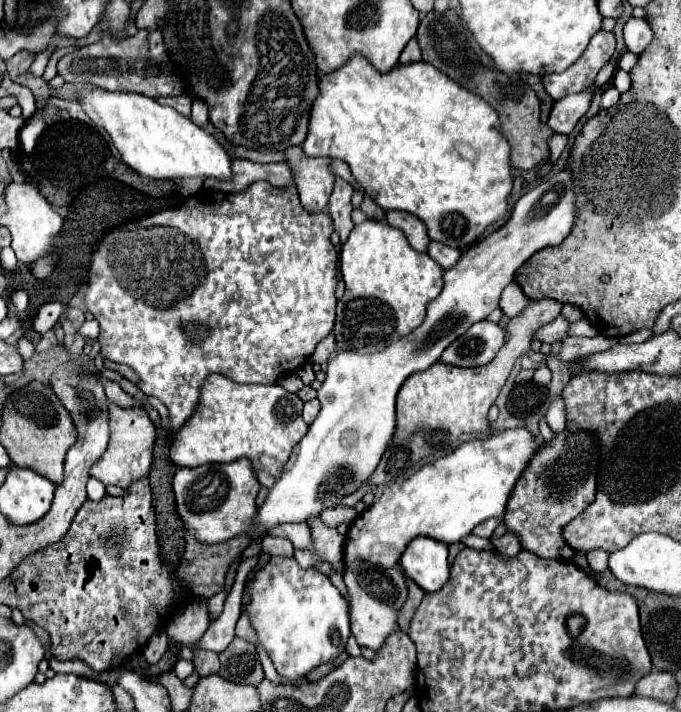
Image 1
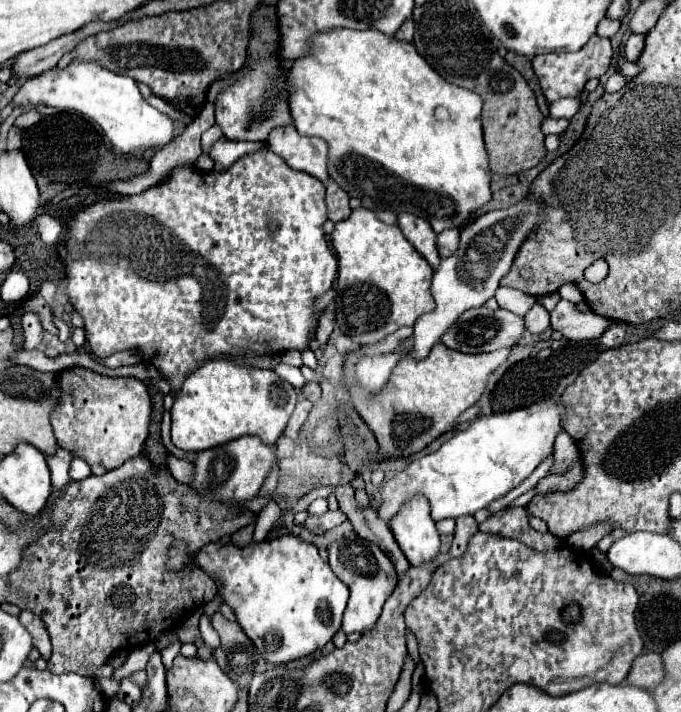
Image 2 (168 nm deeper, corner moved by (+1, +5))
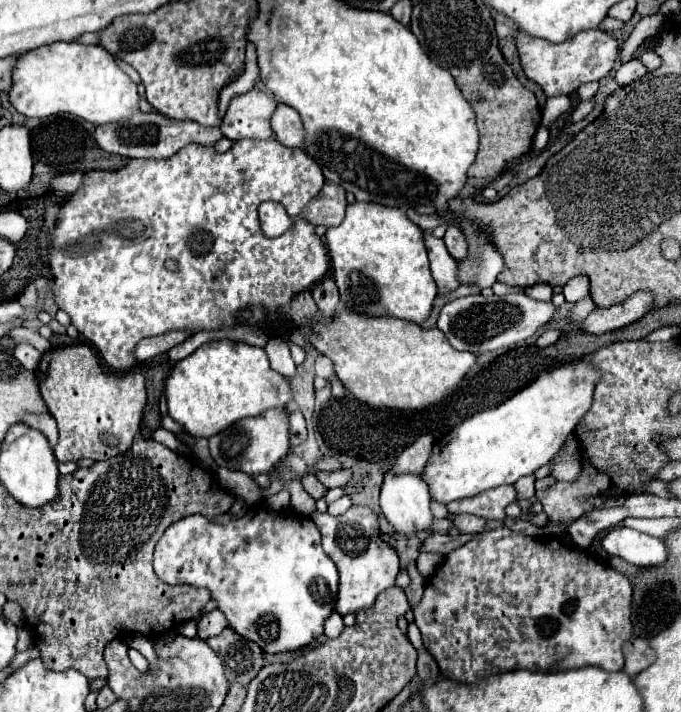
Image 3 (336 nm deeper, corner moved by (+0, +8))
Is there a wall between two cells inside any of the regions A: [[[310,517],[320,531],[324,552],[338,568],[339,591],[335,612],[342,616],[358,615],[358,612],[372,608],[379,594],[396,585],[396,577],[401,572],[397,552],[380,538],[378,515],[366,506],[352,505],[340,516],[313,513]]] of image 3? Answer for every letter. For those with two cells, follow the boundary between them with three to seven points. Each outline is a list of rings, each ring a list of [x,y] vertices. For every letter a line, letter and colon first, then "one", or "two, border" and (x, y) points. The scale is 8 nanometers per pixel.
A: one

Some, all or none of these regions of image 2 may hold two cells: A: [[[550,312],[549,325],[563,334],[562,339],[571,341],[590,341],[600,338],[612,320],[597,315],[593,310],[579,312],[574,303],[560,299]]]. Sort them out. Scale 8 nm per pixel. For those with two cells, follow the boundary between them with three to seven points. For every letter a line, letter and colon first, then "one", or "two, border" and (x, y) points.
A: one

